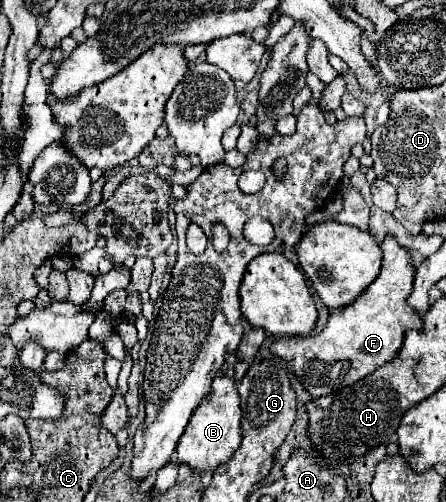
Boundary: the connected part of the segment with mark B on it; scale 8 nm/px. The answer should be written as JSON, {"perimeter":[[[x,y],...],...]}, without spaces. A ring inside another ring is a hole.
{"perimeter":[[[223,364],[217,370],[211,394],[193,412],[193,416],[177,444],[177,460],[181,464],[189,464],[193,470],[213,472],[219,464],[227,462],[233,456],[233,452],[239,448],[239,444],[241,444],[241,408],[239,408],[237,382],[233,378],[233,368]]]}

